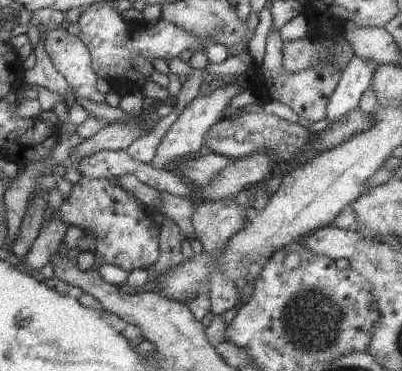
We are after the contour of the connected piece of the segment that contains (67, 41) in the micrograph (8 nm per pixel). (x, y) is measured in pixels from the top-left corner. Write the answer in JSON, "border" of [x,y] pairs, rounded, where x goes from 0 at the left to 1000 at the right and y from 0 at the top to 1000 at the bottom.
{"border":[[[152,75],[119,81],[104,102],[109,132],[119,143],[132,181],[139,186],[139,194],[147,194],[159,208],[169,232],[184,243],[184,253],[239,280],[259,278],[259,251],[249,251],[234,235],[246,205],[229,189],[226,151],[214,124],[199,113],[199,105],[189,94],[164,86],[164,78]]]}

